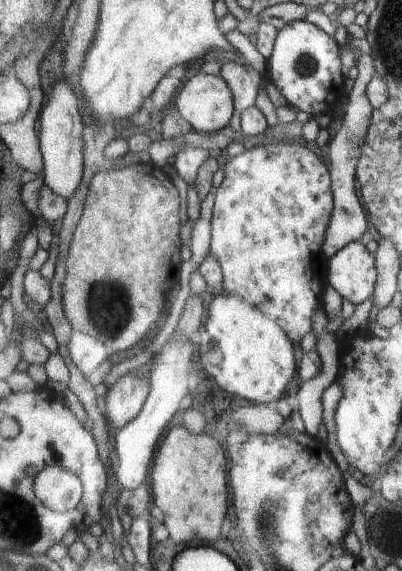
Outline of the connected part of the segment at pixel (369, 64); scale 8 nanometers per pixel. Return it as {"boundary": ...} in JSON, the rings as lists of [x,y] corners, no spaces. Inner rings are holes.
{"boundary":[[[373,53],[362,55],[358,62],[359,76],[355,80],[355,86],[349,95],[349,103],[346,105],[344,122],[333,140],[329,143],[330,169],[332,170],[332,180],[334,183],[334,194],[336,207],[333,219],[328,231],[328,239],[325,241],[326,254],[329,258],[334,258],[341,250],[351,245],[353,242],[361,241],[369,229],[369,217],[365,213],[365,207],[359,197],[358,167],[365,140],[369,135],[371,125],[373,125],[373,114],[375,107],[368,95],[368,87],[375,76],[378,75],[375,57]]]}

